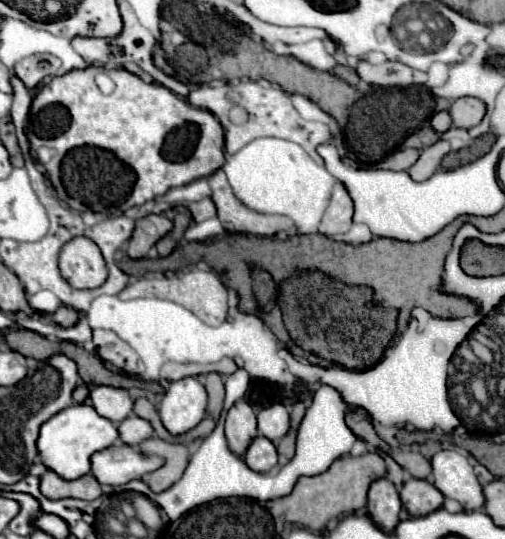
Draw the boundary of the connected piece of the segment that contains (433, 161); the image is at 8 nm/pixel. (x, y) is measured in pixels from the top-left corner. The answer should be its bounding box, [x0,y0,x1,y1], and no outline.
[407,139,451,181]

